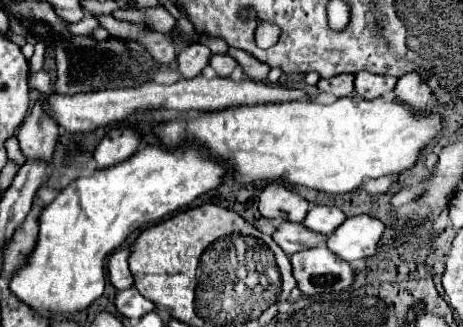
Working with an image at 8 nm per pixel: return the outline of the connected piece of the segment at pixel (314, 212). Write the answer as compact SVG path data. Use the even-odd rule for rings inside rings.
M317 205L313 209L309 209L307 217L303 219L303 225L315 233L323 233L323 235L331 235L337 225L341 225L345 221L345 213L339 211L337 207L325 207L325 205Z

